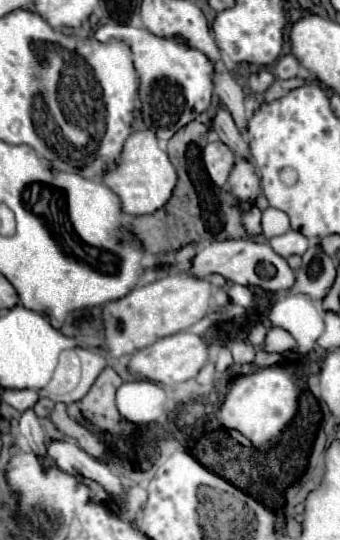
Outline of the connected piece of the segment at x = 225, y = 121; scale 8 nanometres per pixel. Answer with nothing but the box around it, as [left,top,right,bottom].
[212,109,252,159]

